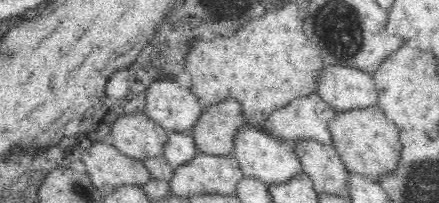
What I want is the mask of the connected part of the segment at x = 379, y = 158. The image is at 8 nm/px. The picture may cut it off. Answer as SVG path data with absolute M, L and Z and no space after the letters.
M378 105L337 110L327 125L331 143L348 172L358 172L377 181L380 174L396 167L401 145L399 128L391 124Z

